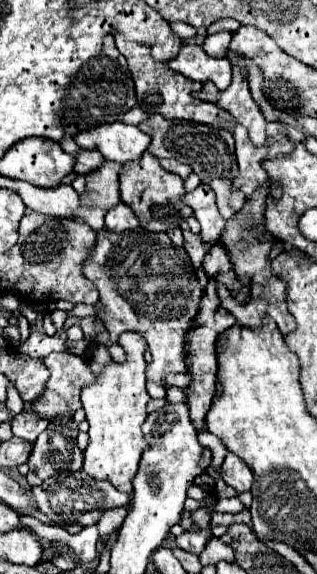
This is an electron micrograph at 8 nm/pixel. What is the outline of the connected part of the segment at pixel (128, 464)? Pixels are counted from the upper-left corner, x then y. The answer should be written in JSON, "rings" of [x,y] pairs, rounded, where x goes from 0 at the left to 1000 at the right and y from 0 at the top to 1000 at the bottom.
{"rings":[[[397,577],[372,587],[372,601],[397,611],[397,632],[347,629],[297,660],[297,667],[259,678],[259,706],[271,716],[271,733],[284,737],[284,775],[265,786],[265,821],[297,834],[347,838],[372,855],[416,864],[416,834],[435,821],[448,786],[461,768],[448,758],[448,737],[461,733],[461,702],[473,688],[461,685],[461,629],[454,608],[461,594],[423,580]]]}

